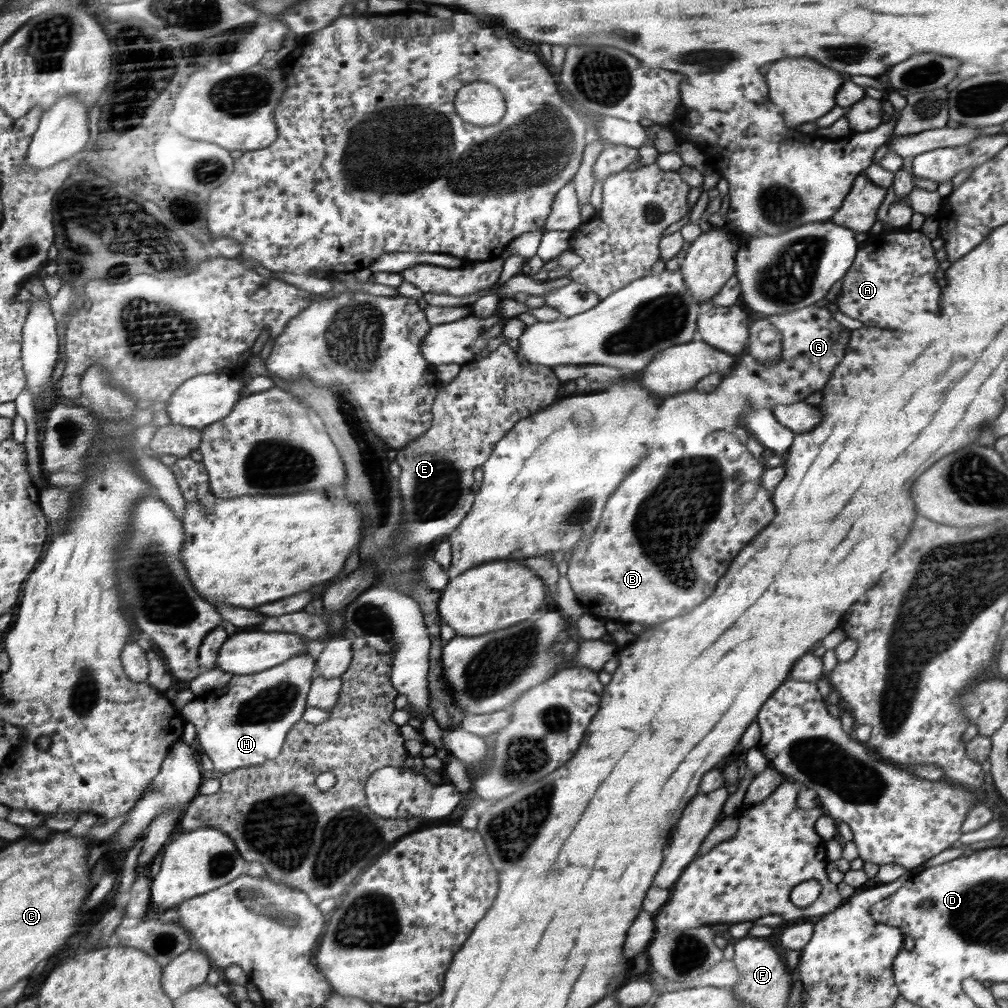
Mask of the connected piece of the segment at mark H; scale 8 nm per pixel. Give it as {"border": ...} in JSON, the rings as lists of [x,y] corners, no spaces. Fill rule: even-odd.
{"border":[[[304,653],[259,673],[234,674],[226,686],[194,698],[190,703],[184,704],[180,713],[195,727],[196,744],[213,762],[214,772],[226,775],[237,769],[263,765],[279,756],[288,734],[302,721],[307,708],[307,694],[316,675],[315,659],[310,653]]]}

